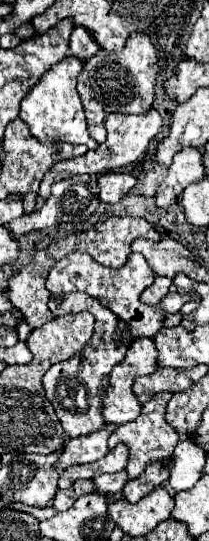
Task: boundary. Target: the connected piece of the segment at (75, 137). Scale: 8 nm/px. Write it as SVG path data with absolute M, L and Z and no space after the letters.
M66 57L62 63L56 63L36 85L34 89L22 99L20 119L30 127L30 133L40 143L84 143L88 149L96 149L98 143L88 135L84 109L80 103L80 95L76 91L76 77L82 71L82 61L76 57Z

